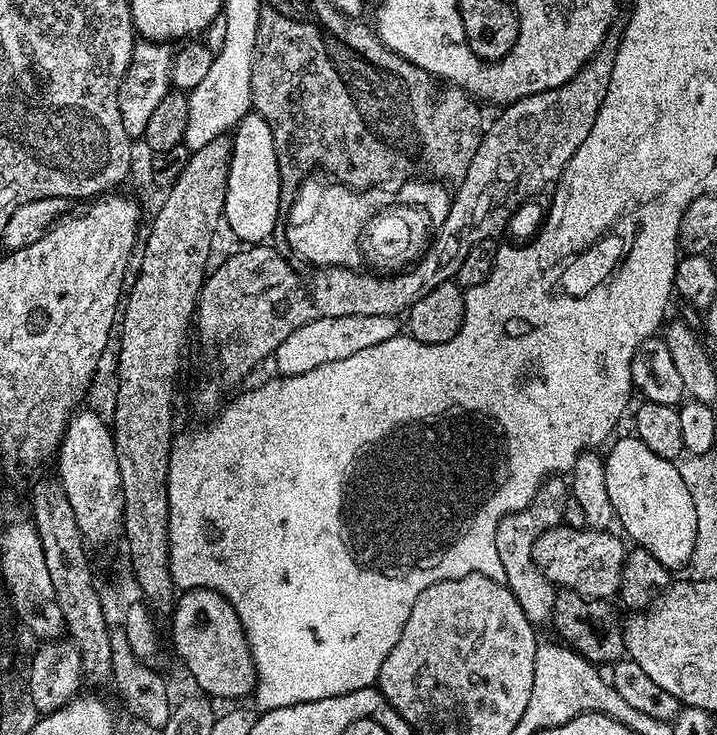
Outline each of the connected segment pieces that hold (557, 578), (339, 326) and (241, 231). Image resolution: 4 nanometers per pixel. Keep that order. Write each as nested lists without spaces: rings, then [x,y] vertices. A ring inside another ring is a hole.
[[[553,526],[542,533],[534,546],[532,556],[553,586],[591,596],[593,600],[608,600],[621,591],[626,547],[608,530],[597,530],[587,526],[560,528]]]
[[[354,314],[346,318],[318,318],[314,322],[306,322],[306,326],[298,326],[290,338],[276,347],[274,361],[277,373],[280,376],[306,374],[306,370],[314,370],[326,362],[338,362],[342,358],[350,358],[350,354],[358,354],[358,350],[378,346],[378,342],[390,342],[390,338],[401,335],[401,332],[401,321],[394,316]]]
[[[255,110],[248,112],[239,123],[235,125],[234,133],[231,137],[232,159],[228,161],[228,185],[226,186],[226,196],[224,198],[223,219],[226,221],[226,228],[233,232],[243,243],[248,246],[255,246],[271,241],[272,231],[276,228],[276,223],[282,219],[280,210],[280,175],[278,174],[278,158],[274,150],[274,138],[270,134],[270,126]]]

